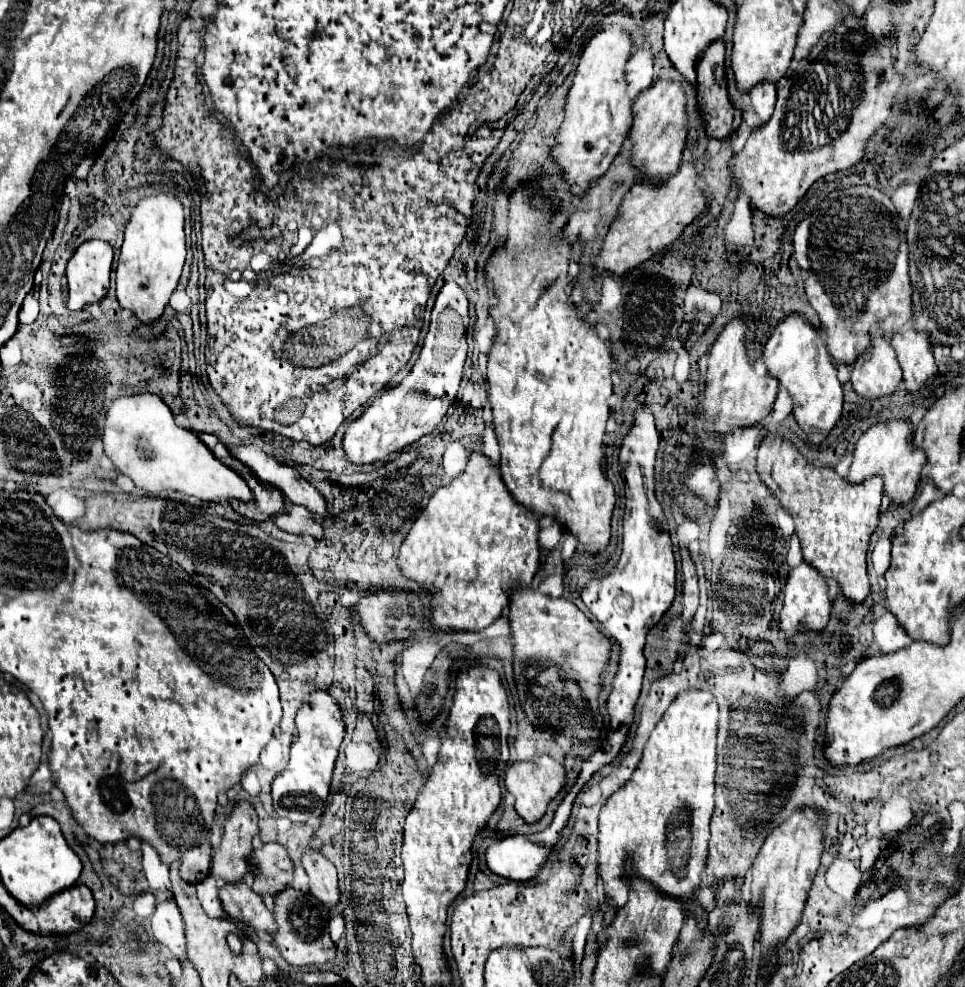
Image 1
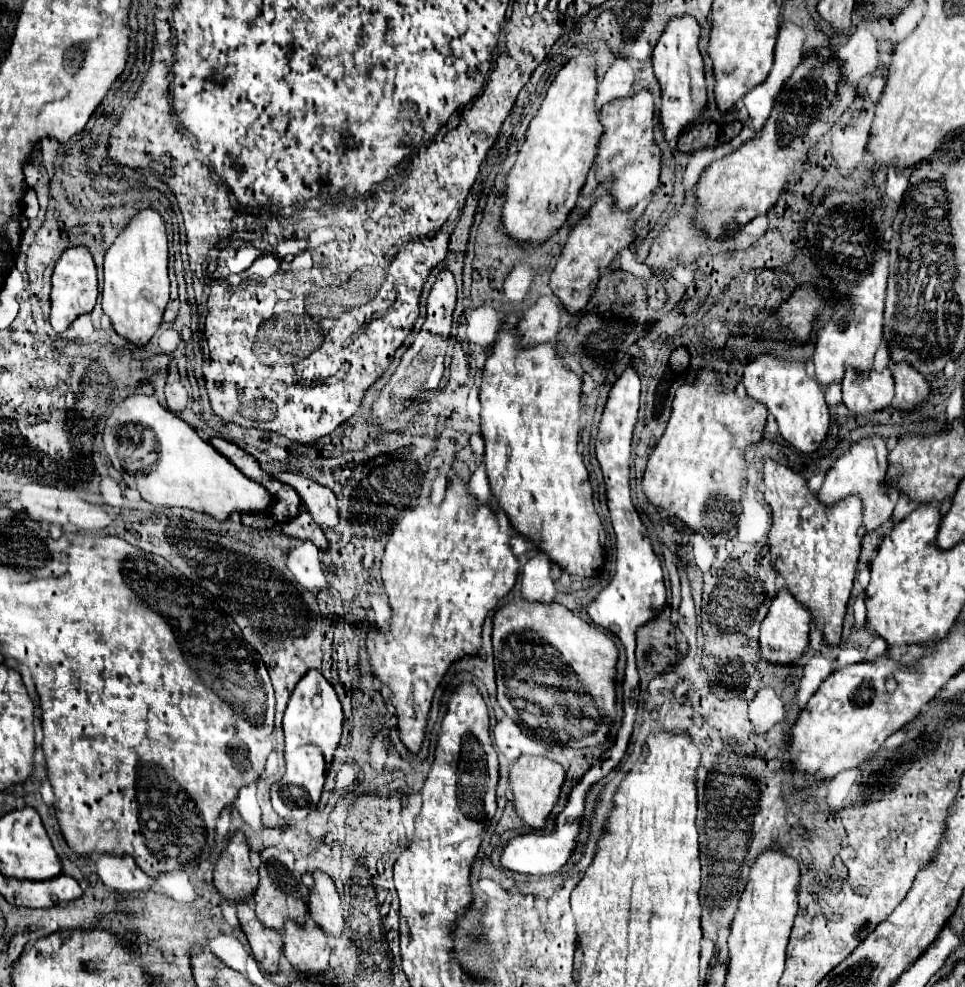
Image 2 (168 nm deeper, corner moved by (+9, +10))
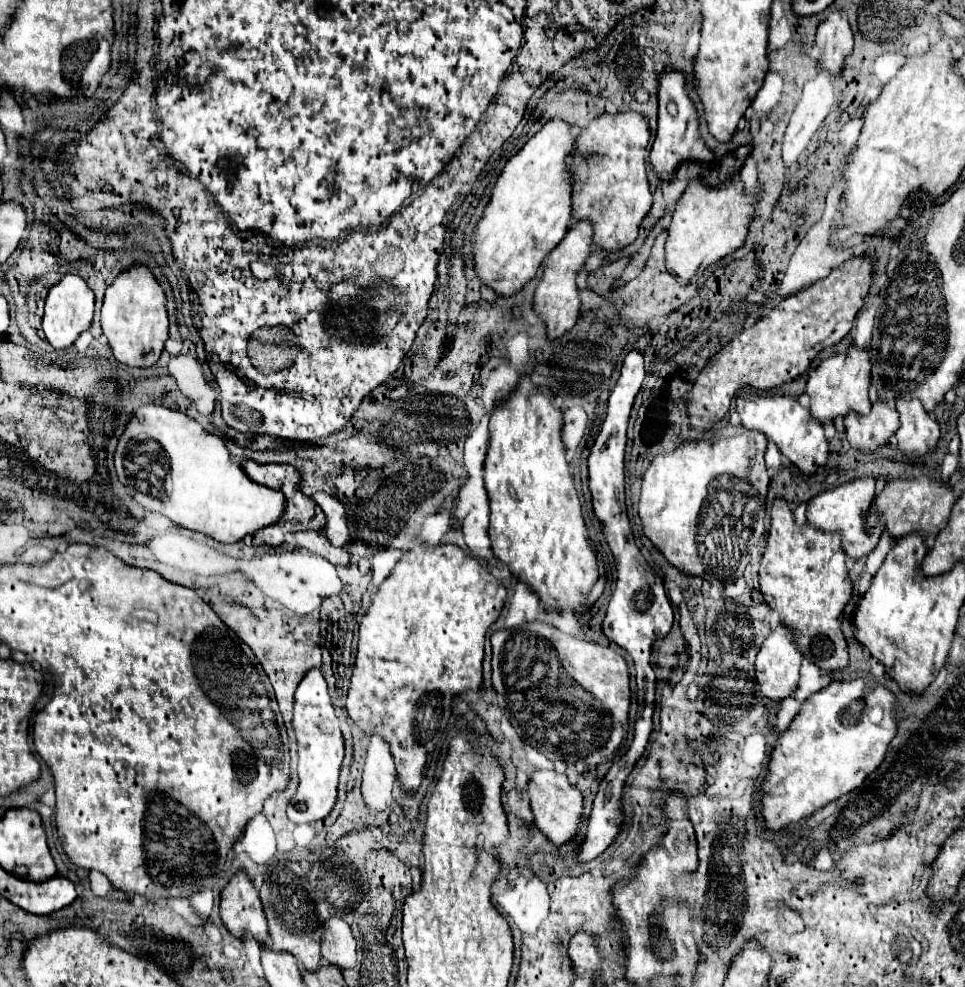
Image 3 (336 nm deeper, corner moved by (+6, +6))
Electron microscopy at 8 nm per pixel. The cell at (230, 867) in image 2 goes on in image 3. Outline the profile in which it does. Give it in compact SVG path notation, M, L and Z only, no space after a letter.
M239 871L221 893L221 919L233 937L243 939L243 935L249 935L259 945L267 945L267 919L259 895L243 871Z

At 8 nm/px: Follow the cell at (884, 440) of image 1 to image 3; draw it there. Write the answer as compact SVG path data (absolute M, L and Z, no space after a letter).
M865 477L865 479L855 479L851 483L837 485L831 491L819 493L817 497L807 501L807 523L815 525L819 531L835 531L841 535L841 547L845 549L845 555L851 559L859 559L867 553L871 553L879 541L879 531L877 537L869 537L865 529L865 517L871 507L875 493L875 479Z

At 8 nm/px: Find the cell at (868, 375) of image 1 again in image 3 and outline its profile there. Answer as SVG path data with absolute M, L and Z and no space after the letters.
M881 401L873 405L867 417L857 417L855 413L849 413L849 417L845 417L847 441L857 451L875 451L881 445L889 445L897 429L897 411Z

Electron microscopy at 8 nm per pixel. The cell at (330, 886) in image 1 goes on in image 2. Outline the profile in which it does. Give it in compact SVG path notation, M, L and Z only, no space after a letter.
M314 871L312 877L314 877L314 887L310 889L308 911L324 933L340 935L344 929L344 917L336 885L332 877L324 871Z

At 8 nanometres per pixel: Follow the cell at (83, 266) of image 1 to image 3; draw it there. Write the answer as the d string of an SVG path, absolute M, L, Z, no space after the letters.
M65 275L55 287L49 289L45 301L45 315L43 315L43 331L47 341L55 349L65 349L75 343L75 339L91 327L93 321L93 291L89 285L77 275Z

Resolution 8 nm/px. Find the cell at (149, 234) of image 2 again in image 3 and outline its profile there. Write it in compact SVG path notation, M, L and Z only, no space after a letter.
M131 267L115 277L105 291L101 307L101 329L109 341L113 357L129 367L151 367L159 361L163 345L169 337L165 291L147 267Z

